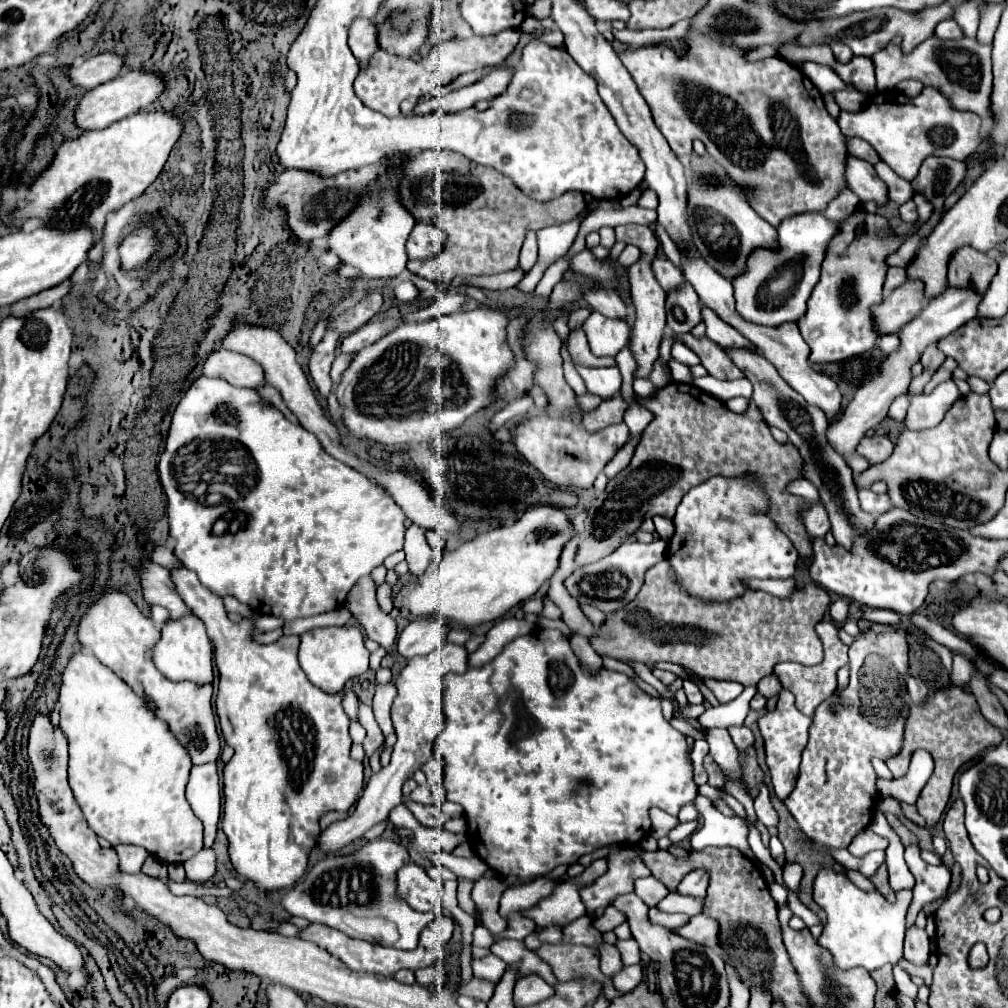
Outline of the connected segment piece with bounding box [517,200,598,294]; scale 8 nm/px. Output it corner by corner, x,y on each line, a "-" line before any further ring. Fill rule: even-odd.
598,200
590,202
586,212
570,222
564,222
564,224
556,224
556,226
548,226
548,228
542,228
536,232
537,244
538,244
538,258
534,264
534,268
524,276
524,280
520,282
517,287
520,292
534,292
536,284
540,282
540,278
543,277
544,272
548,266
554,264
556,260
560,260
562,256
568,254
569,249
578,236
578,228
580,228
580,222
582,218
592,212
594,208
598,206

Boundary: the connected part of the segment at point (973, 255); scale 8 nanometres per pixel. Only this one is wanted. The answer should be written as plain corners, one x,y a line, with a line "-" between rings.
970,246
956,250
948,262
948,282
968,282
968,278
976,278
980,290
992,282
996,272
998,266
988,266
988,254

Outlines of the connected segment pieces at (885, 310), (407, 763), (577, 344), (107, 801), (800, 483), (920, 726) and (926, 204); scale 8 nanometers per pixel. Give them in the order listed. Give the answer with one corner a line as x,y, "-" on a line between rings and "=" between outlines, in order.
906,280
892,294
888,294
880,306
872,308
878,332
898,334
902,326
908,324
926,304
928,298
924,294
924,284
920,280
=
442,642
436,650
432,650
428,656
418,656
412,658
406,668
398,674
396,678
396,688
398,696
392,702
392,724
394,732
398,736
394,750
392,750
392,760
386,768
382,768
378,774
370,778
366,788
362,790
352,814
346,820
334,822
328,830
324,830
318,838
318,846
326,854
334,854
336,850
344,848
352,840
364,836
366,830
376,826
378,822
386,820
390,810
402,802
402,784
414,776
416,770
420,770
426,762
434,758
434,742
444,730
444,708
440,702
432,702
426,692
430,692
432,682
440,682
448,672
464,672
468,670
468,652
464,646
452,644
452,642
=
576,330
576,334
570,334
568,350
570,350
574,364
584,362
584,366
616,366
614,358
596,358
594,354
590,354
588,342
586,342
582,330
=
82,650
78,654
72,654
62,674
58,702
60,730
68,738
70,748
70,786
92,830
108,840
112,846
142,846
166,864
182,864
198,854
202,850
202,822
196,818
184,796
188,774
194,764
188,750
172,734
168,724
154,714
148,700
136,696
134,690
110,668
102,666
92,652
=
802,478
788,482
788,486
784,488
784,492
794,494
794,496
802,496
802,498
806,498
808,502
816,502
816,500
818,500
816,488
814,488
808,480
802,480
=
950,686
946,690
934,692
924,706
912,706
910,708
910,716
906,720
906,730
904,730
904,748
902,752
888,760
888,768
894,774
894,778
902,778
908,772
908,764
910,758
914,754
914,750
924,748
932,754
936,768
932,778
926,782
926,786
920,792
918,798
918,812
920,816
926,820
926,828
932,828
944,814
946,804
950,800
950,790
952,790
952,778
956,774
956,770
968,762
970,758
974,758
976,754
980,754
982,750
990,748
990,746
998,746
1000,744
1000,732
986,722
986,718
980,714
980,708
976,704
976,698
972,694
966,694
964,690
=
920,193
914,195
913,200
916,204
919,214
918,224
922,224
922,222
926,222
926,220
930,218
930,214
932,214
932,202
927,200

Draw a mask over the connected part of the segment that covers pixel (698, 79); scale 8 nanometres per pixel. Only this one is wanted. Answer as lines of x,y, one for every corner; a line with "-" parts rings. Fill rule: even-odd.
690,34
686,38
684,56
678,56
678,52
666,44
650,44
620,52
622,64
638,84
638,90
672,152
686,156
692,152
692,142
700,138
706,144
708,154
732,174
736,182
748,182
748,186
754,184
758,188
752,208
778,228
786,218
806,212
824,212
830,200
842,190
848,190
844,176
848,144
838,122
828,114
820,92
796,66
782,58
750,62
744,60
744,56
746,50
738,48
734,42
712,40
708,34

